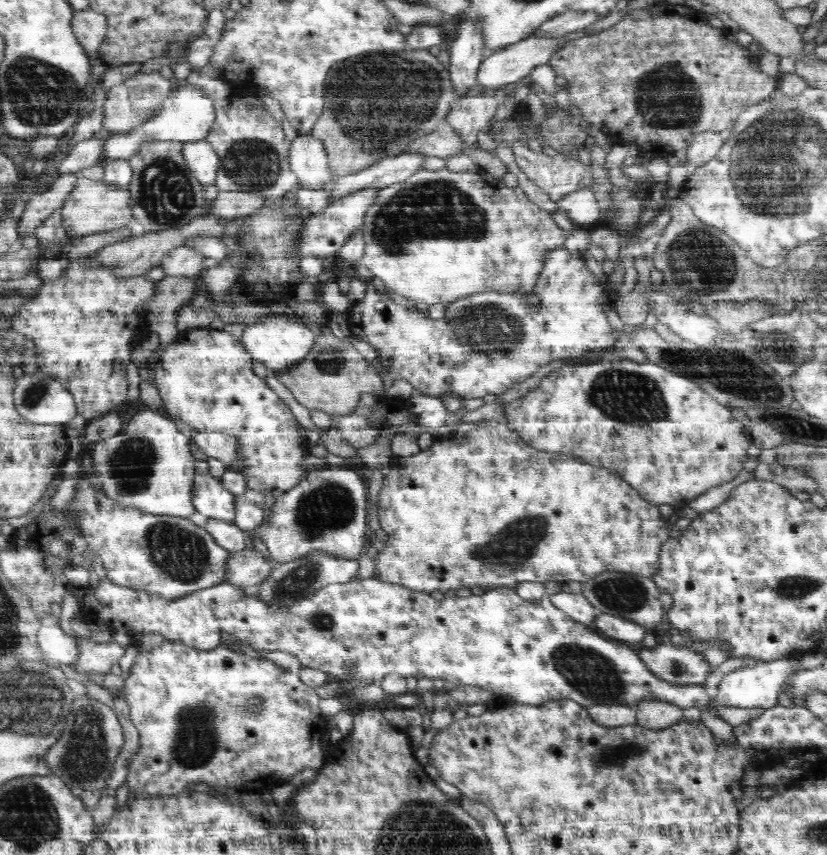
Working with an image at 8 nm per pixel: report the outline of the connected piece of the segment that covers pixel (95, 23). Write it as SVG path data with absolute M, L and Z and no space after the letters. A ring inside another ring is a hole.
M92 9L74 11L71 27L88 59L98 56L100 46L106 38L106 17Z

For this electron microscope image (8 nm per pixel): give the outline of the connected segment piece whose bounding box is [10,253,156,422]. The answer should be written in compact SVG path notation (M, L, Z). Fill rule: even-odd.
M95 253L68 262L64 276L54 280L40 278L41 288L34 296L26 298L18 314L11 316L10 328L32 338L35 344L33 352L36 354L37 370L60 381L74 395L76 410L87 422L108 411L114 411L116 406L122 403L129 402L126 395L126 366L134 355L140 354L140 344L150 334L148 327L142 328L140 310L151 299L156 284L156 281L146 278L145 274L132 278L118 278L107 266L93 266L92 255Z

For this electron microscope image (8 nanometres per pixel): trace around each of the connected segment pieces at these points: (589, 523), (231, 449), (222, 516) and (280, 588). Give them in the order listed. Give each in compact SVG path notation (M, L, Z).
M494 420L488 422L487 426L478 424L468 431L466 436L456 436L454 440L434 440L430 447L418 454L395 458L385 470L383 485L379 491L377 516L389 539L385 542L386 548L378 553L374 577L381 582L398 584L409 590L429 594L435 590L444 594L451 589L456 591L462 587L471 589L476 586L482 587L484 591L504 587L515 589L520 582L544 585L550 582L574 581L584 584L590 578L606 571L624 571L652 577L659 570L662 546L670 539L669 523L662 520L658 505L643 499L620 475L566 454L536 450L522 440L518 431L510 430L506 424Z
M195 432L193 439L208 458L217 458L227 467L232 466L230 465L232 460L239 460L235 437L215 432Z
M210 474L194 476L192 503L203 520L212 518L222 522L233 522L236 517L234 504L236 495L222 484L218 477Z
M320 550L306 554L304 558L298 558L294 562L278 564L277 568L272 570L270 576L260 585L259 595L263 602L268 602L276 607L288 605L288 607L302 598L310 598L318 590L322 590L328 584L346 584L357 576L359 569L359 560L345 560L344 558L335 558L329 556Z

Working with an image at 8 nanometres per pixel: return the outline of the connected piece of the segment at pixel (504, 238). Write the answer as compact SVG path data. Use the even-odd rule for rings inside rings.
M446 167L438 170L420 169L406 182L379 190L374 204L366 210L361 231L365 242L365 252L358 262L366 266L376 278L380 278L385 286L388 286L388 290L402 294L406 298L412 298L416 302L424 302L424 304L438 304L438 302L448 304L470 294L490 291L510 293L518 297L526 296L532 293L532 288L536 286L536 280L544 266L544 254L548 254L554 248L562 247L567 234L566 230L554 223L552 213L540 209L538 205L530 201L519 186L516 186L514 190L508 188L502 178L496 178L479 167L476 168L476 172L451 172Z

